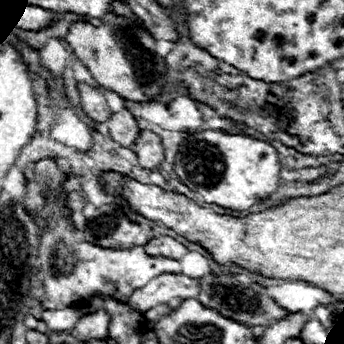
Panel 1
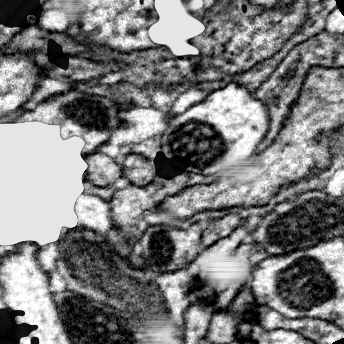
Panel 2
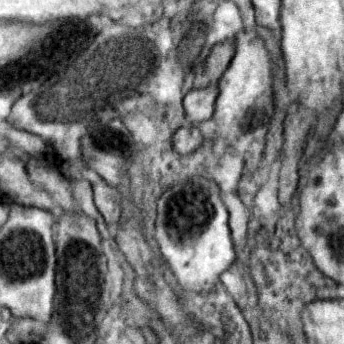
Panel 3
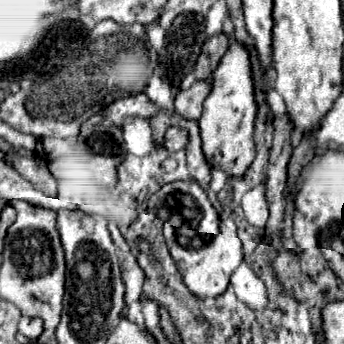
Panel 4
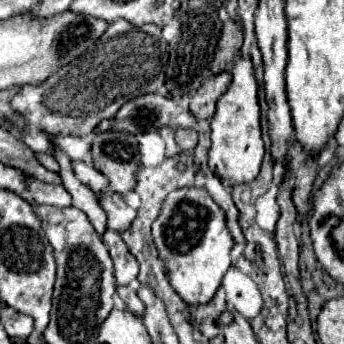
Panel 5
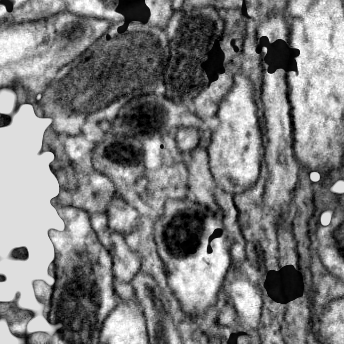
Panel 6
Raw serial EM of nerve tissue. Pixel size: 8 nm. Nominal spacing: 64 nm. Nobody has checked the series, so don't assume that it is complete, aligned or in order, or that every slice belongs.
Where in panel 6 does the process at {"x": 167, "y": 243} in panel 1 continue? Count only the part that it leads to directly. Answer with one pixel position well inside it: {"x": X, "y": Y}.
{"x": 123, "y": 218}

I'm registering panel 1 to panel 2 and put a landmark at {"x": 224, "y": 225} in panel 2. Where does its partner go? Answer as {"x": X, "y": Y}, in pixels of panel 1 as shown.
{"x": 176, "y": 246}

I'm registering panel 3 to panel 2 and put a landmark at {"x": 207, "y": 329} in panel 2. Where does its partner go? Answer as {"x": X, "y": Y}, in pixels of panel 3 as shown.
{"x": 12, "y": 152}

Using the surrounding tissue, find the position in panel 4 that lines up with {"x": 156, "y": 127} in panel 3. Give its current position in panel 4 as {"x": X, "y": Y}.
{"x": 146, "y": 126}

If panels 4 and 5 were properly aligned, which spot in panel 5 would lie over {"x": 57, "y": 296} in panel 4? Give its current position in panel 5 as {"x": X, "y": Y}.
{"x": 47, "y": 295}

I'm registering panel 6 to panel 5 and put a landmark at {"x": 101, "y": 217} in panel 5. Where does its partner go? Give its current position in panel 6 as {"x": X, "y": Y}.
{"x": 101, "y": 217}

